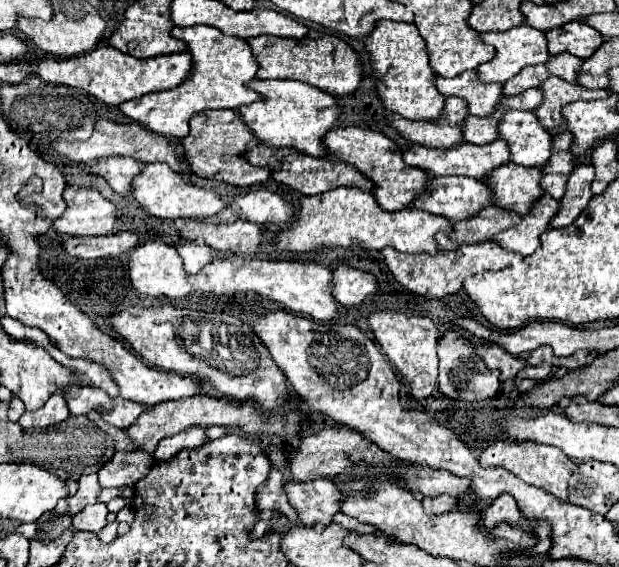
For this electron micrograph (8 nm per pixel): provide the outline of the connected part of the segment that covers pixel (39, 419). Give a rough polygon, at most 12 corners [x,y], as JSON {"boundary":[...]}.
{"boundary":[[61,392],[35,412],[25,410],[19,418],[21,428],[45,428],[69,416]]}

